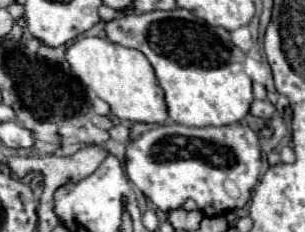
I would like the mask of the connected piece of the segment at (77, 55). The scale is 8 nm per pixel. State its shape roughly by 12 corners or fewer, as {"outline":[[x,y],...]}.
{"outline":[[106,38],[68,48],[72,72],[118,120],[166,124],[142,52]]}

